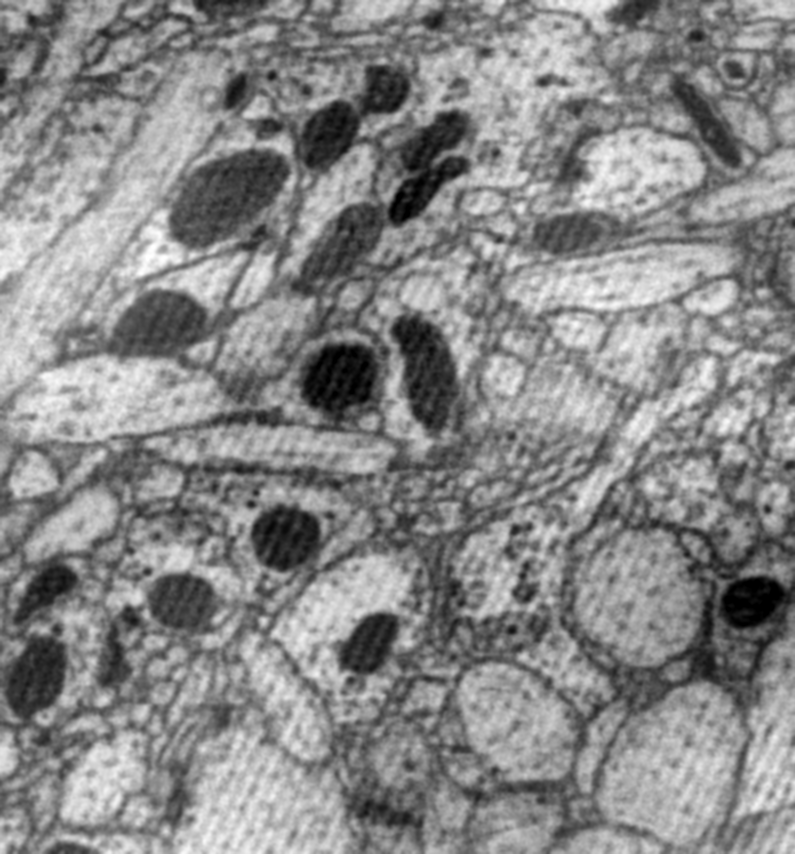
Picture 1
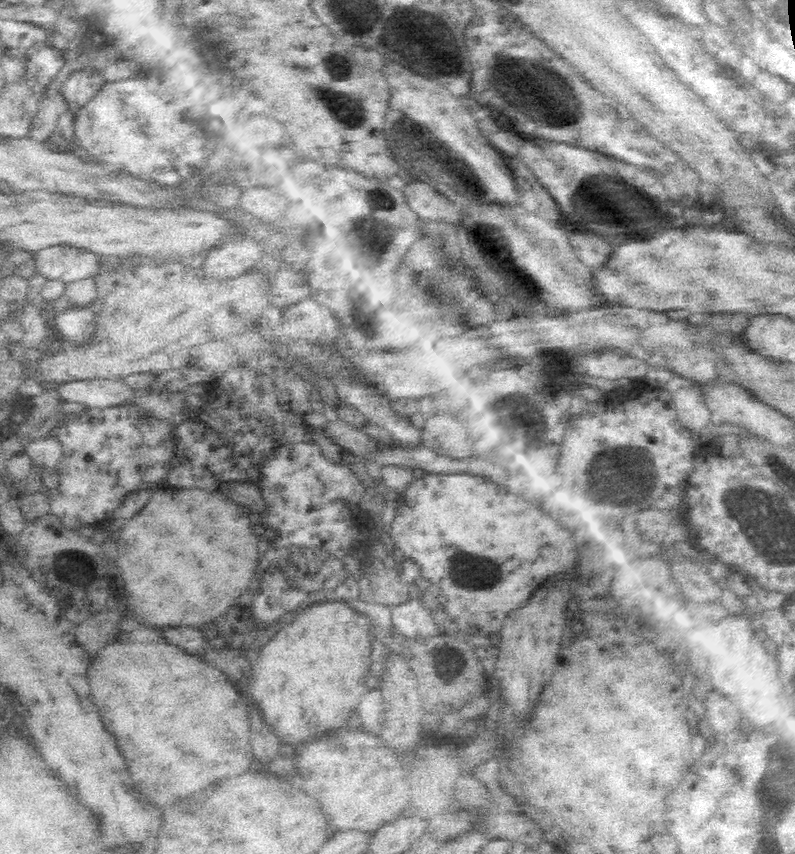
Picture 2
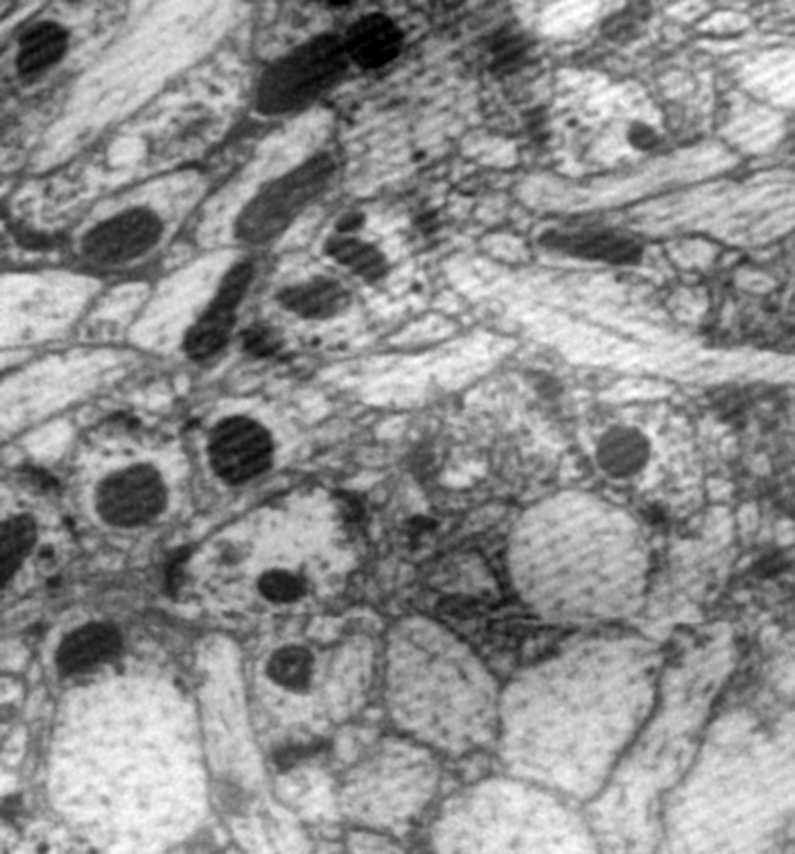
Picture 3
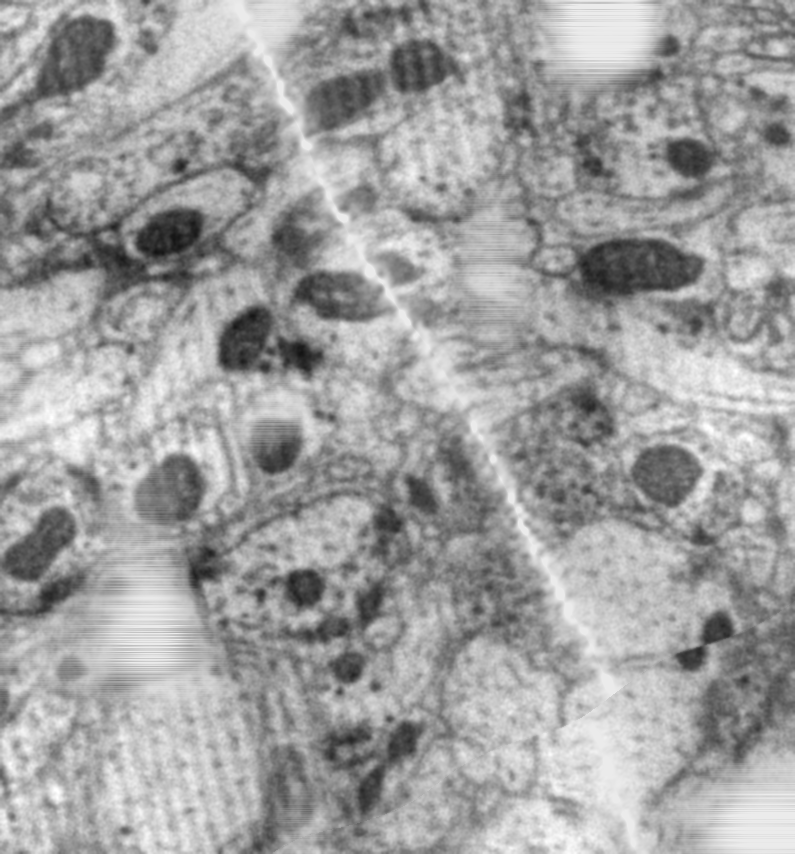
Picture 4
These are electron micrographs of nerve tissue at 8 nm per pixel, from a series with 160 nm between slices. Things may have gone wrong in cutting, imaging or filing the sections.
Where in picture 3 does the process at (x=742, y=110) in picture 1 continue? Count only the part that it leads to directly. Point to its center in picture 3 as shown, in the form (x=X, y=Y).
(x=750, y=130)

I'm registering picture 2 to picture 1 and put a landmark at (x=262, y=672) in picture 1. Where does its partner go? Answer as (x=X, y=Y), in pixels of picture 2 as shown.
(x=568, y=577)

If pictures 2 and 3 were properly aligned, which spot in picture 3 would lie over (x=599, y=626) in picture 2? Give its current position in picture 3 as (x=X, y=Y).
(x=143, y=641)

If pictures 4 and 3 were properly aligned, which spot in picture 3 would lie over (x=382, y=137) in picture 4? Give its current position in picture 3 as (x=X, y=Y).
(x=331, y=117)

